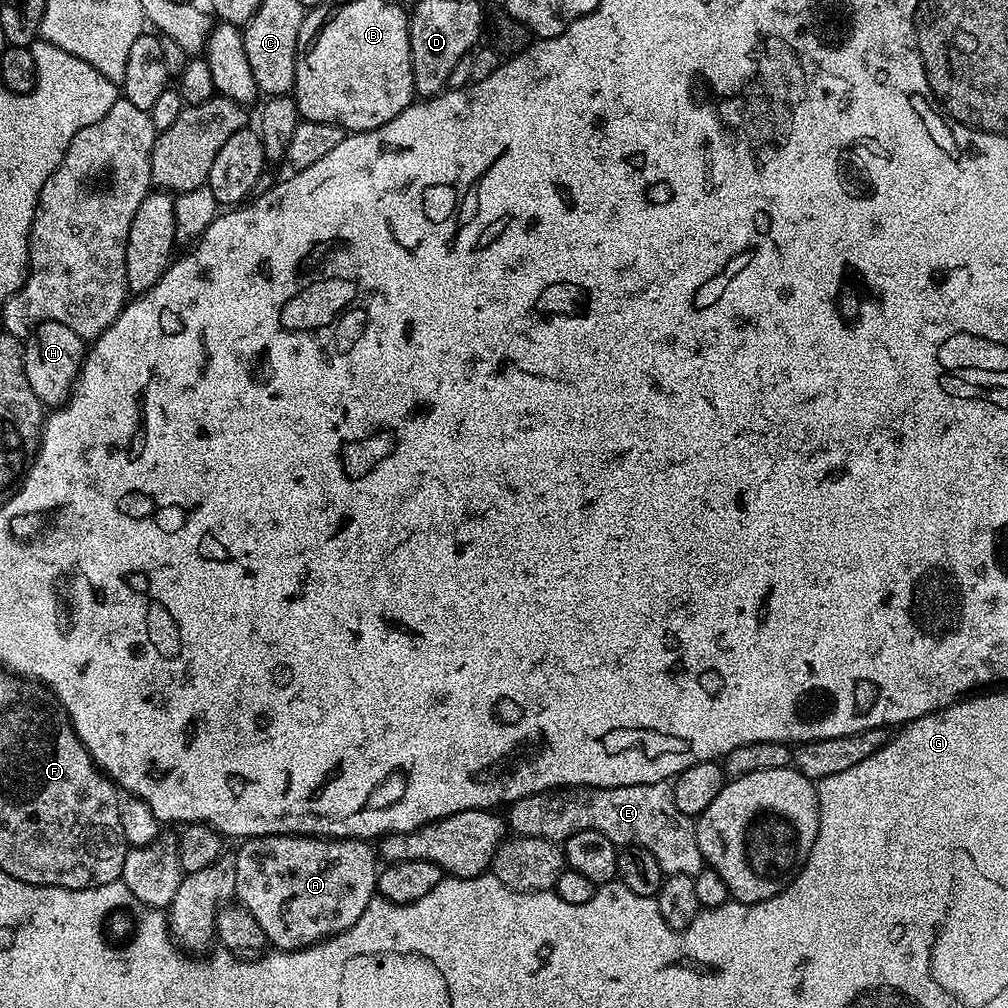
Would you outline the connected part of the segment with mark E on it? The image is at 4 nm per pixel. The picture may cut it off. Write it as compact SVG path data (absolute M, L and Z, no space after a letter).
M664 782L617 788L553 788L547 792L530 794L507 805L506 824L515 835L557 842L569 840L574 834L578 834L578 830L598 830L598 834L606 834L606 838L610 838L610 842L617 846L633 844L650 850L650 854L658 858L658 866L662 866L665 874L670 876L686 874L696 877L706 867L702 850L698 850L696 821L693 817L682 814L678 806L674 806L671 787Z

